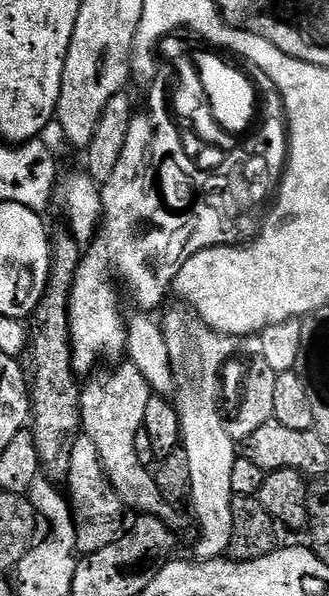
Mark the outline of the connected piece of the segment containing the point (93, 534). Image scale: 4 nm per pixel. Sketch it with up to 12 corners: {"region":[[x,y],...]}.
{"region":[[83,433],[71,449],[67,499],[77,551],[107,549],[126,512]]}

